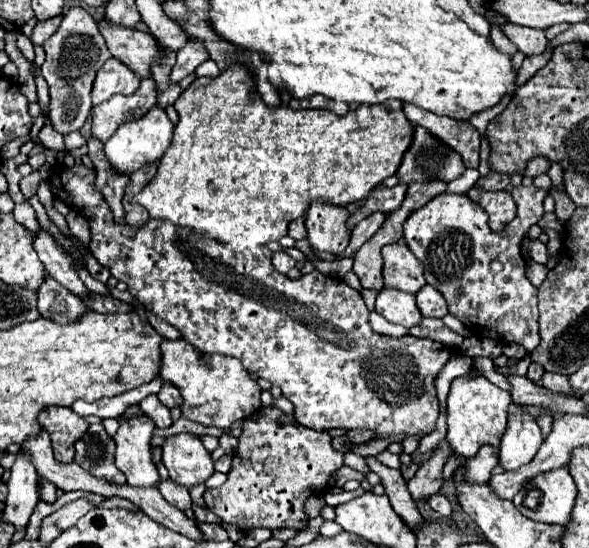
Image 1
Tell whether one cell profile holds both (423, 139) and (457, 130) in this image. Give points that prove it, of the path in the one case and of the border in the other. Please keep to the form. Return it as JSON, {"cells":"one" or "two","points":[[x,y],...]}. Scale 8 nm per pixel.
{"cells":"two","points":[[413,126],[427,127],[432,135],[435,135],[441,142],[444,142],[445,146],[452,147],[462,158]]}

